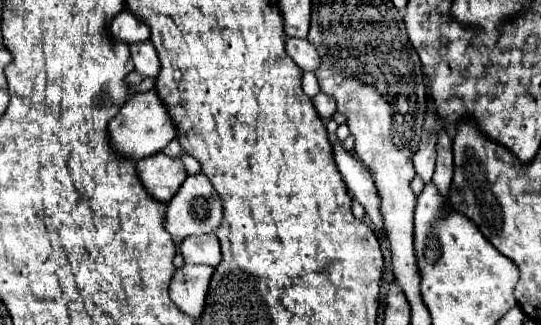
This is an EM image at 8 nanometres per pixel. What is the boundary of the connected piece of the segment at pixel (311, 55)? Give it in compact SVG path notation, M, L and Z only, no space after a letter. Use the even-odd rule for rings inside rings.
M287 38L287 54L295 60L295 64L305 72L315 72L319 68L319 54L309 40Z

